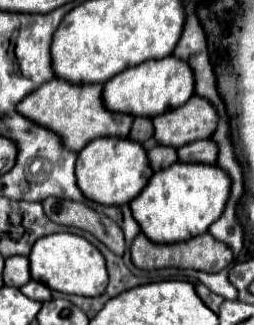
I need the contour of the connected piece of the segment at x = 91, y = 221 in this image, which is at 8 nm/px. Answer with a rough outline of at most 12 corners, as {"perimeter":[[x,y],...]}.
{"perimeter":[[46,198],[52,222],[94,234],[114,254],[124,254],[116,222],[86,204]]}

